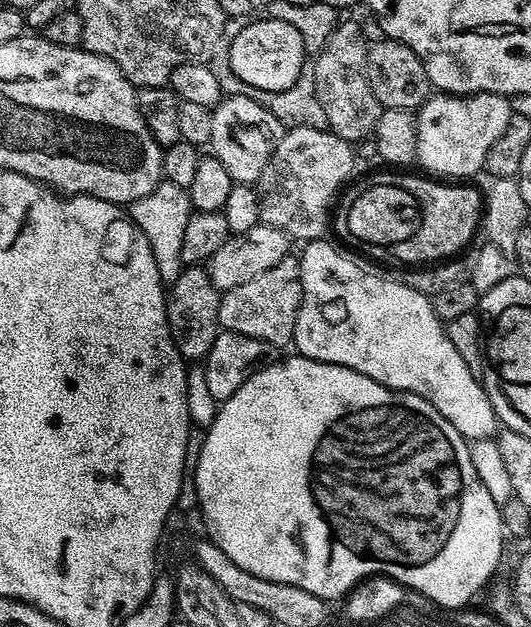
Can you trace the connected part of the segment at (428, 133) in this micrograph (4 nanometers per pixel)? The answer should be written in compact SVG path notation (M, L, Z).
M442 92L432 93L415 114L415 131L417 132L415 157L418 165L423 165L428 170L424 170L428 175L446 176L451 180L467 180L470 179L467 178L470 174L478 175L487 165L487 157L493 144L497 144L500 136L507 131L512 113L510 101L501 94L460 96Z

